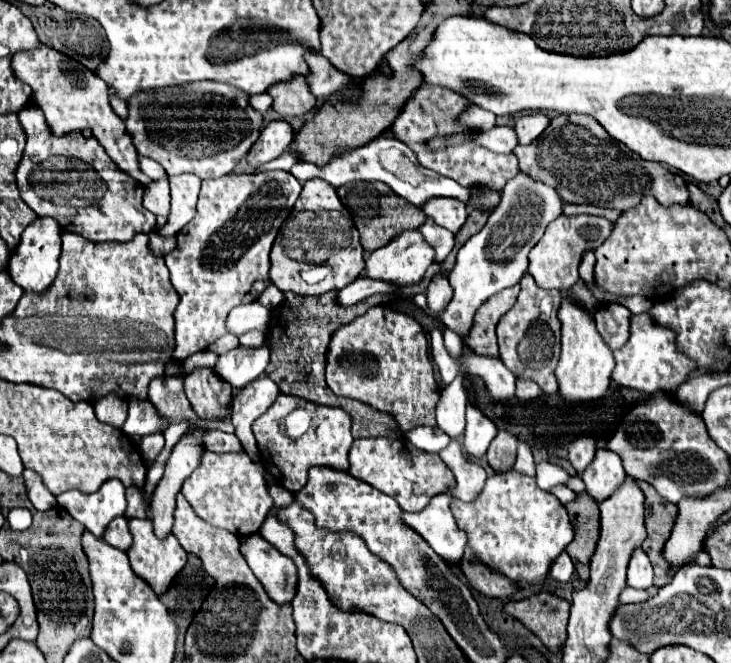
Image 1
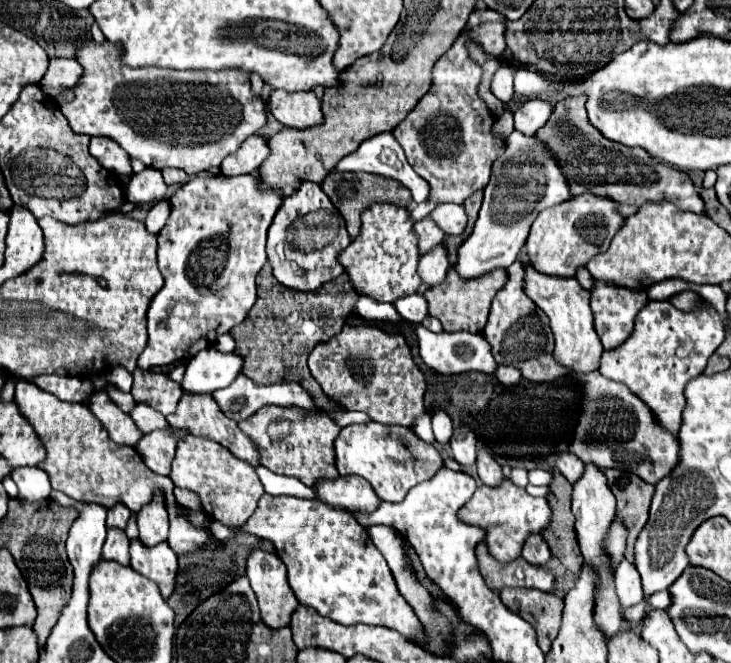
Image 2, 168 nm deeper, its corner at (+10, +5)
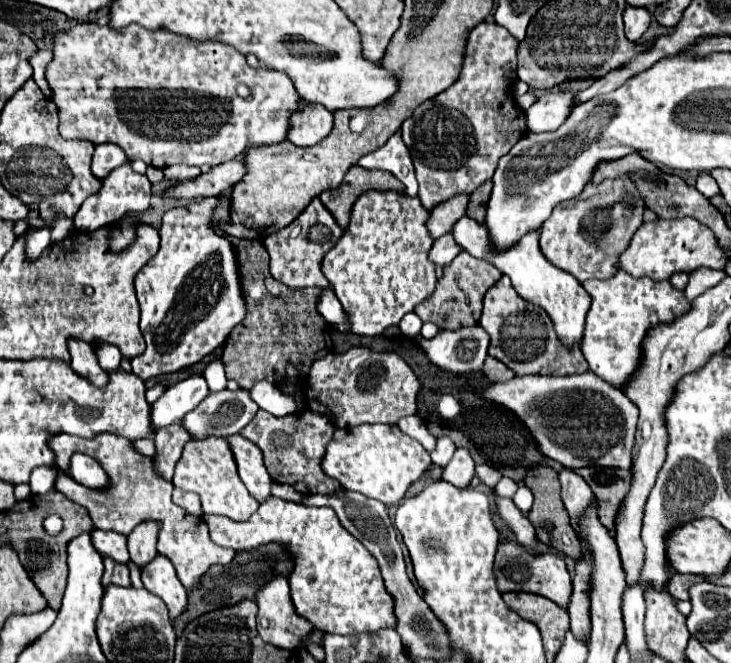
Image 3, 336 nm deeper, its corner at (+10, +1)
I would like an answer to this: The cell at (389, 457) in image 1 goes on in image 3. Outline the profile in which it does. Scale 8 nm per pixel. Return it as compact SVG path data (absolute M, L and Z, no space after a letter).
M360 424L354 428L338 428L326 448L322 468L336 478L346 490L376 498L386 506L398 506L408 488L418 482L432 466L430 454L398 426L390 424Z

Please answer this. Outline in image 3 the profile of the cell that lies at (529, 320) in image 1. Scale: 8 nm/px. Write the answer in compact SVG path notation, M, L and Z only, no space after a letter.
M502 276L484 296L484 312L480 318L480 326L490 336L488 354L496 360L504 362L516 376L526 374L550 374L550 376L566 376L566 374L582 374L588 370L588 362L582 356L580 348L566 348L558 340L550 322L526 322L528 302L522 300L508 276Z

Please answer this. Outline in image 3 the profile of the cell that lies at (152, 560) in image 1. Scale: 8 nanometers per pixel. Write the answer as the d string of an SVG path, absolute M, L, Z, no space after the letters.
M158 554L142 566L142 582L146 590L158 594L166 602L172 620L186 608L186 588L178 580L176 570L166 556Z

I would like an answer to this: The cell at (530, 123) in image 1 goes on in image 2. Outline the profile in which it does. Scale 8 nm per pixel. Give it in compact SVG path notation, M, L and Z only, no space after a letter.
M528 100L514 112L514 128L532 136L548 122L552 110L554 106L546 100Z

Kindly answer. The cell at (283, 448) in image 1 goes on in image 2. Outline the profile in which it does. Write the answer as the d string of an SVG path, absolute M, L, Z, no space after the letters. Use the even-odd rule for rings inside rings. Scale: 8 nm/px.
M264 406L256 410L250 418L238 422L240 430L248 434L258 450L260 450L260 464L266 466L268 470L284 476L294 476L302 480L306 486L316 484L320 478L330 478L336 480L340 474L334 464L334 440L340 432L340 428L328 418L326 412L304 412L300 408L280 408L280 406ZM272 420L290 420L292 422L292 432L284 440L270 440L266 434L266 426Z

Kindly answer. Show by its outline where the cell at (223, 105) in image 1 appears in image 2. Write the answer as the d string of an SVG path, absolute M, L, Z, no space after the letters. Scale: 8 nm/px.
M94 40L86 42L76 50L74 58L84 72L72 88L74 98L60 104L60 110L68 118L72 132L112 138L130 154L130 158L138 158L150 168L164 170L168 166L174 166L182 168L186 174L198 174L210 168L218 168L228 154L234 154L248 136L256 134L266 124L266 100L252 92L248 76L240 70L198 70L198 84L176 82L176 72L170 70L122 66L122 46L114 46L108 40L104 40L102 44Z

